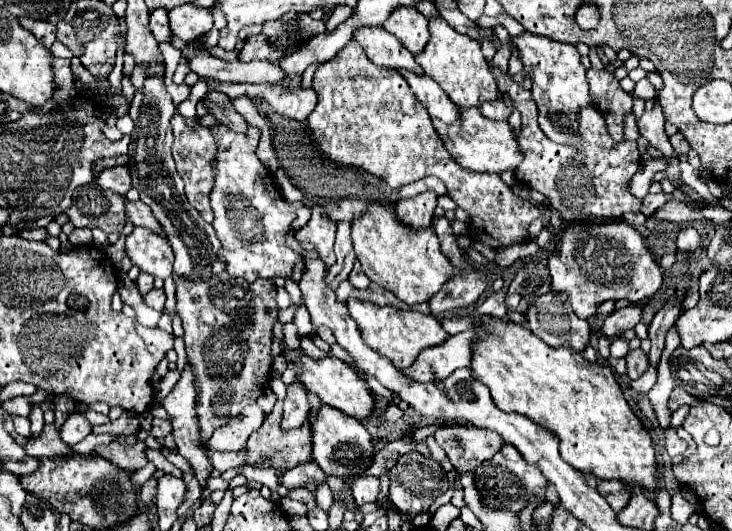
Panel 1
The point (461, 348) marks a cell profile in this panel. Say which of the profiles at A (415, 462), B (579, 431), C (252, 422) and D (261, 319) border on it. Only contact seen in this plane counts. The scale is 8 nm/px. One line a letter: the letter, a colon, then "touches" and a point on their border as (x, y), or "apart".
A: apart
B: touches (474, 343)
C: apart
D: apart

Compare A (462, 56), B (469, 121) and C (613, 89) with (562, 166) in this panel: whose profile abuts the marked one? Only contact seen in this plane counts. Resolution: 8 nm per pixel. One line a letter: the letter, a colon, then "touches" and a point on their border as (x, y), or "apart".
A: touches (493, 77)
B: touches (520, 152)
C: touches (606, 127)

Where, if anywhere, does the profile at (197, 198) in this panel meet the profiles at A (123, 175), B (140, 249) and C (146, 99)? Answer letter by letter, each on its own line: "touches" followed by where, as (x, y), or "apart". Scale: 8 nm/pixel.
A: apart
B: apart
C: touches (181, 177)

